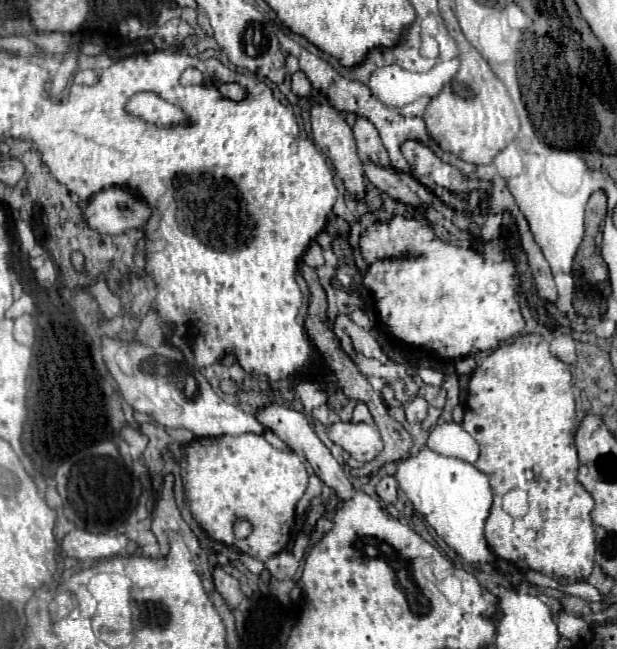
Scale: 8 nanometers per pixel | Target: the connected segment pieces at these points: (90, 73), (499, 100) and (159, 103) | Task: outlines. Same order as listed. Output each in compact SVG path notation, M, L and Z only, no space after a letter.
M78 70L74 76L74 84L96 84L98 74L94 70Z
M458 38L460 70L450 84L434 96L424 112L430 136L442 150L456 154L470 164L490 164L494 156L506 148L520 130L520 120L506 86L494 76L490 64L464 38Z
M154 92L134 94L126 104L126 112L156 126L188 126L190 124L188 114L184 110L166 102Z

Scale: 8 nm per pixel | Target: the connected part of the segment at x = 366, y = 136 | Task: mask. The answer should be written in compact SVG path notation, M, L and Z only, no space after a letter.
M358 116L352 130L354 130L354 140L358 146L358 152L364 158L370 158L374 164L380 164L380 166L390 166L388 152L370 120L364 120L362 116Z

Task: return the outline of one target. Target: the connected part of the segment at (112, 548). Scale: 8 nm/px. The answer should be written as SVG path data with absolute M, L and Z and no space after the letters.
M72 530L64 536L60 548L66 556L78 558L78 560L100 560L100 558L112 558L124 552L126 548L126 536L110 536L110 534L92 534L86 530Z

